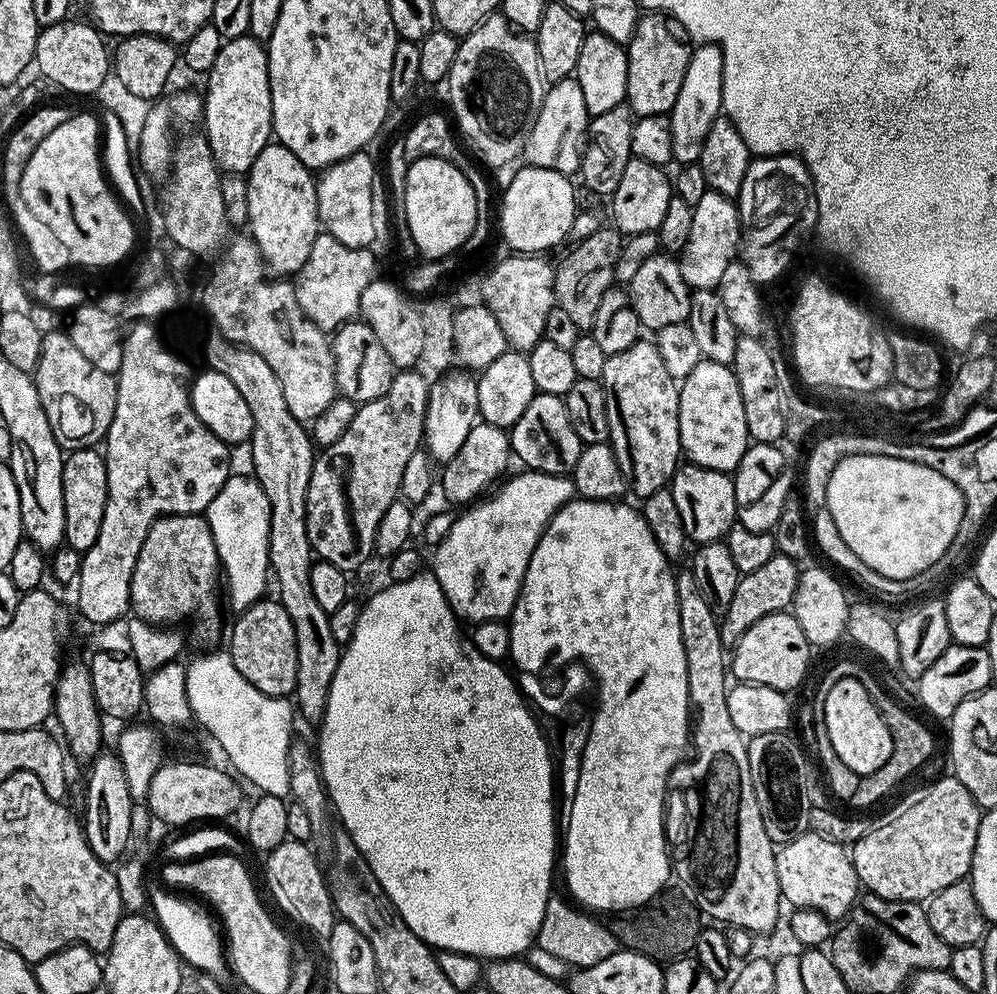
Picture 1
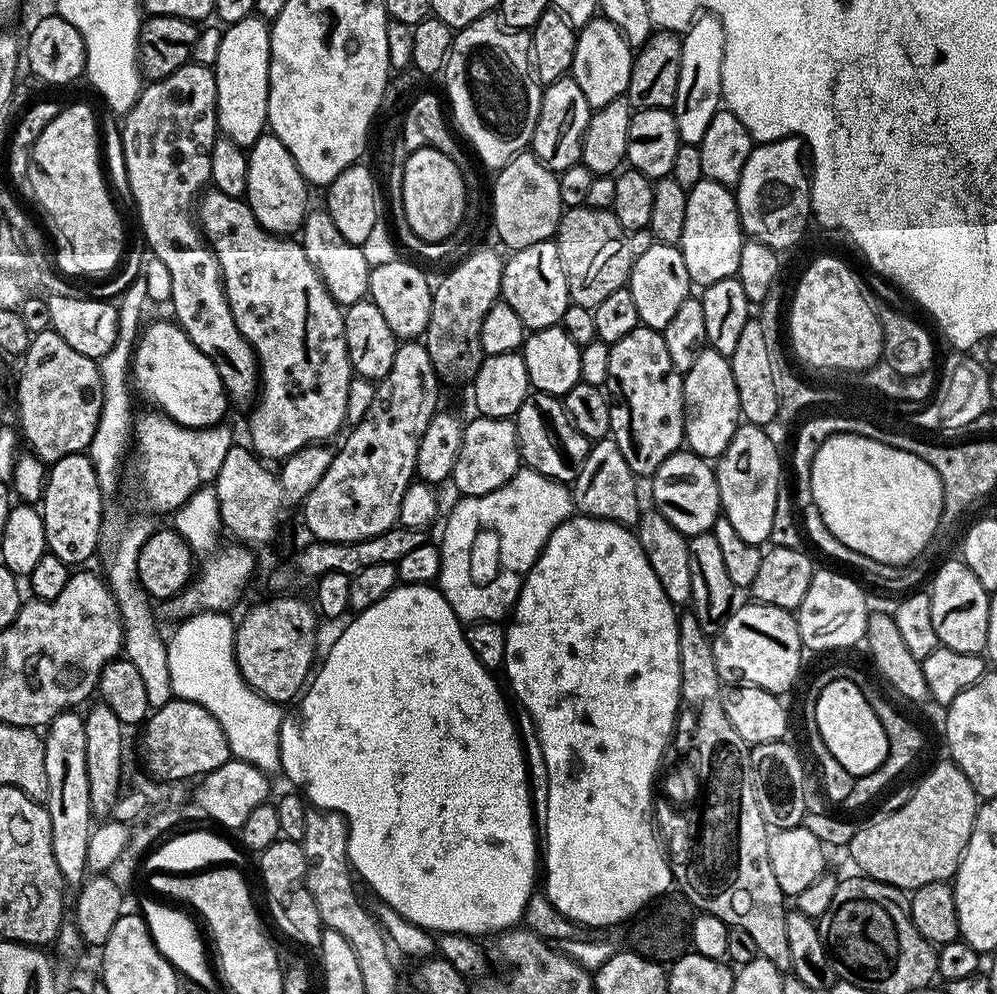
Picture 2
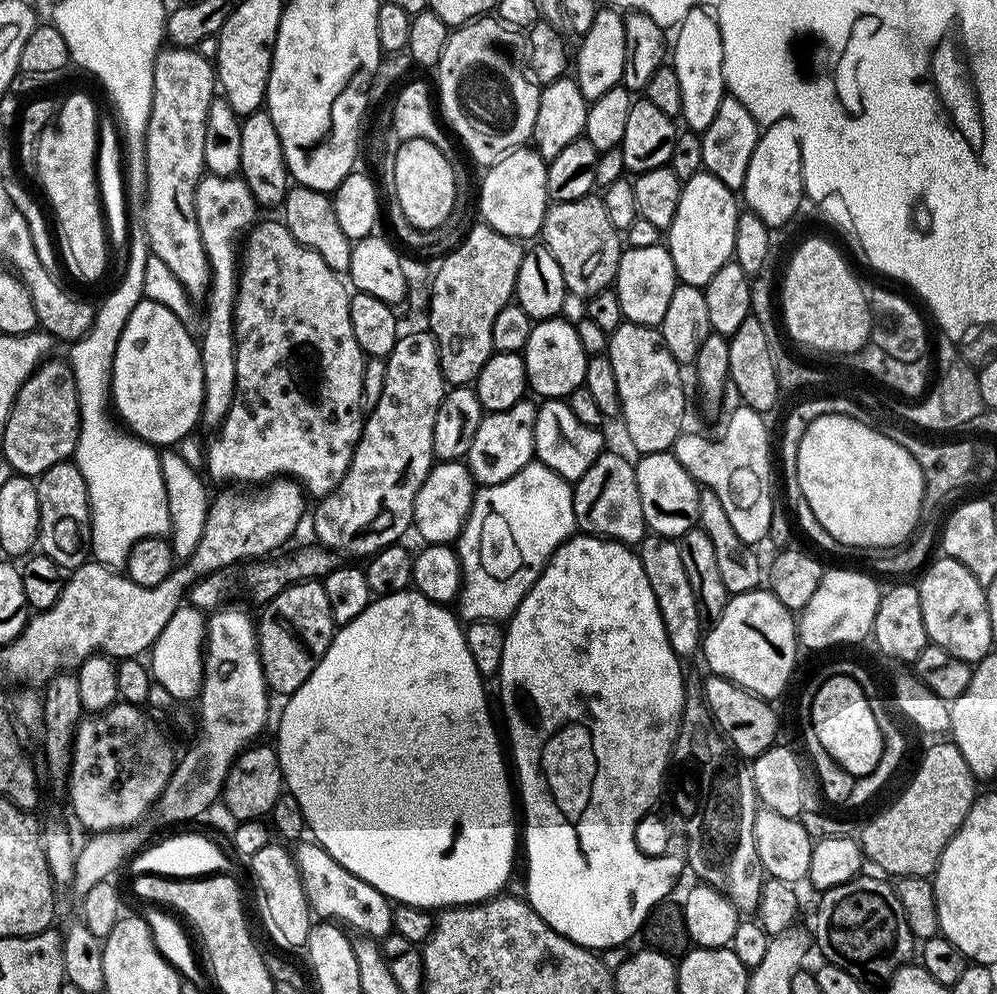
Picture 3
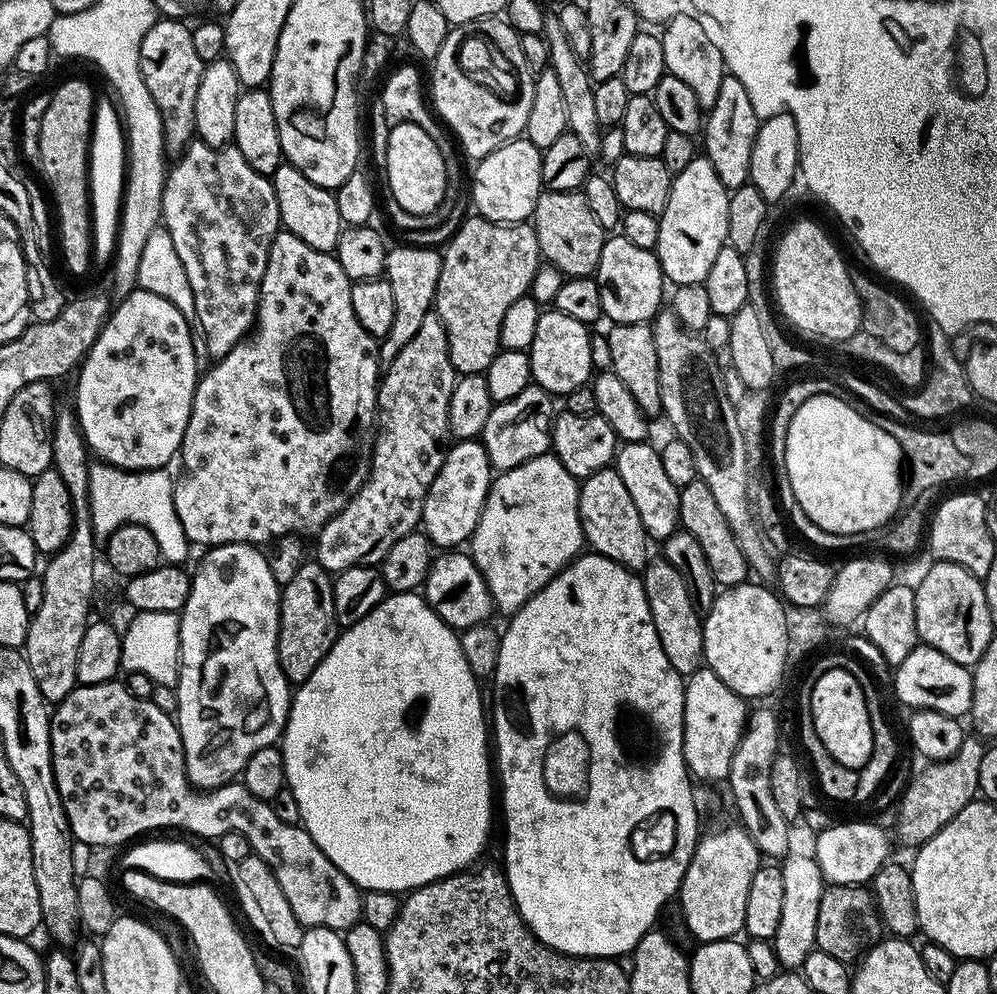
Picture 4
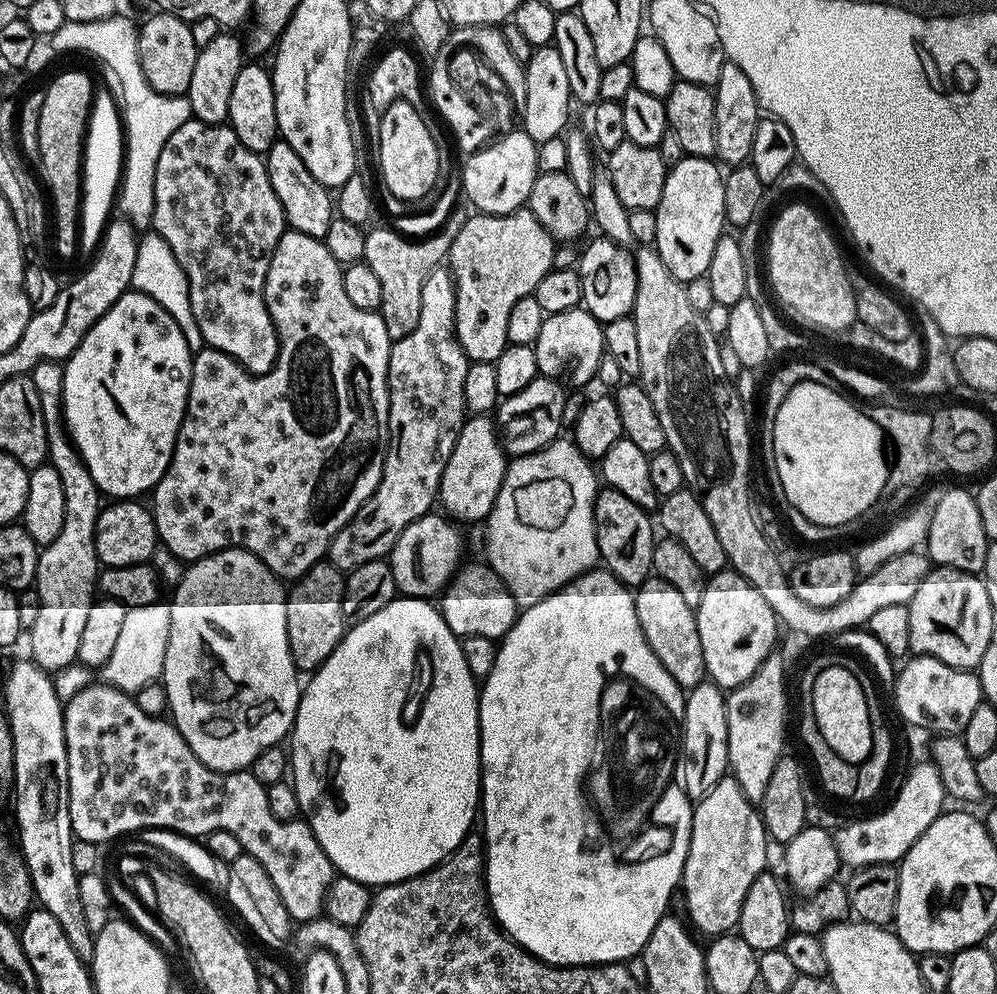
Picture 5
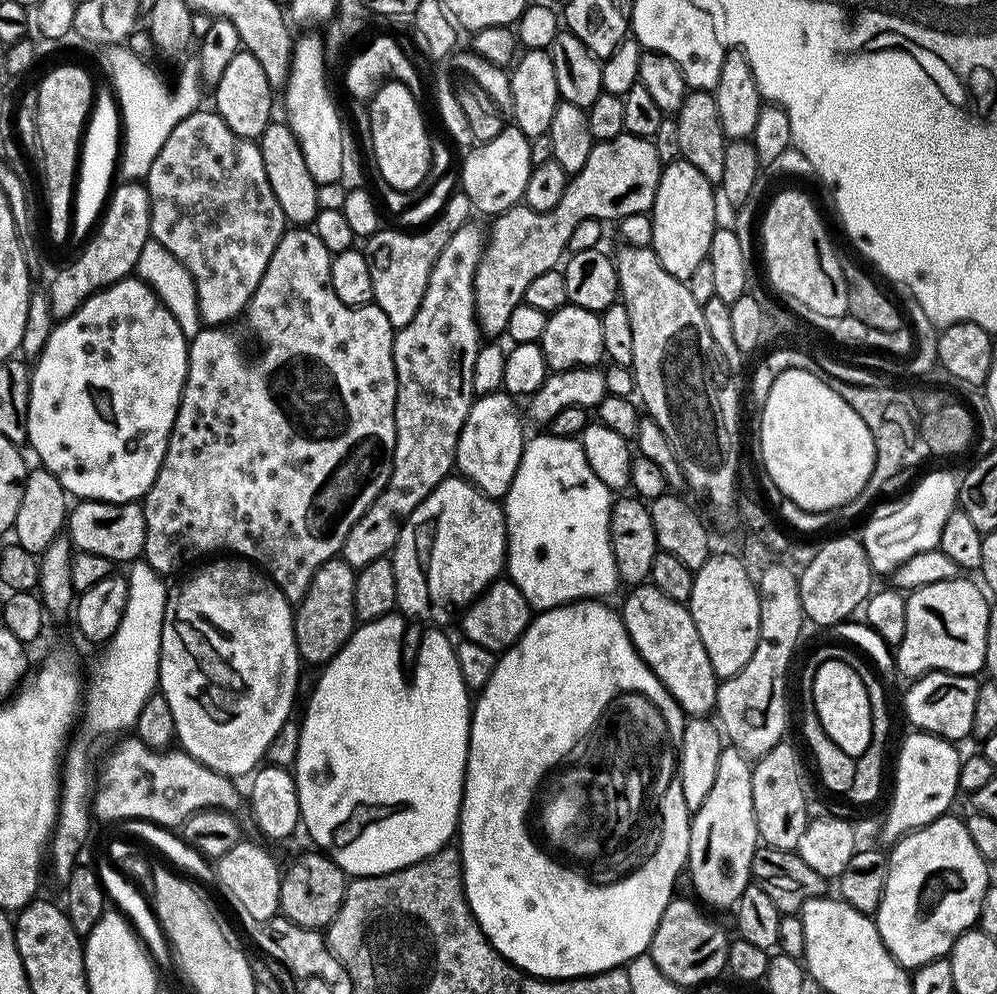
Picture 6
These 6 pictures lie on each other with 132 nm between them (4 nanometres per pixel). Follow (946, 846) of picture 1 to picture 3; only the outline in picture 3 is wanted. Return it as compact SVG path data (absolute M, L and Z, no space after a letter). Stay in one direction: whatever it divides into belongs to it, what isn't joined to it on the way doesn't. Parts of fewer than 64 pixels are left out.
M956 744L930 745L904 793L858 832L860 851L865 861L869 865L877 864L881 873L889 872L884 874L892 878L931 877L942 858L942 850L946 850L950 838L954 838L972 804L978 799L976 787L978 781L972 775L970 766L966 766L966 758L962 758L962 750L958 750Z

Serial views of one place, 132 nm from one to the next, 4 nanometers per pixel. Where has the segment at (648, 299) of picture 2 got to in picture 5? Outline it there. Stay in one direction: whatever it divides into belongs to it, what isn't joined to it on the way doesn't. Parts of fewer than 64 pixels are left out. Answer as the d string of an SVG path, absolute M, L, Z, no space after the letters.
M597 235L595 239L582 248L578 256L582 307L601 325L605 325L631 313L638 290L638 274L633 253L625 245L615 244L606 236Z

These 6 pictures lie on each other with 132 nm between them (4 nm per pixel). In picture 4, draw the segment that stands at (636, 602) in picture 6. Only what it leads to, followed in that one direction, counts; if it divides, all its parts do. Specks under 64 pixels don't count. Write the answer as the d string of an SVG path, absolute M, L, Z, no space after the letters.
M663 558L649 559L642 569L642 579L646 602L650 602L650 618L654 618L654 630L658 630L658 642L662 642L666 658L670 658L670 666L687 678L705 663L704 621L690 603L690 593L686 590L686 582L682 582L682 574L678 574L670 562Z

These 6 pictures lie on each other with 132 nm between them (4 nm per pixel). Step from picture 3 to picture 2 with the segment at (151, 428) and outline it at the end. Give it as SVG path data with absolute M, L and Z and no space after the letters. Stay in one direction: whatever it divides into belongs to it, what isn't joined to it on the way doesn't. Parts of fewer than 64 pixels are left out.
M156 320L149 328L145 327L141 331L136 351L132 354L131 383L139 395L141 392L148 396L152 403L149 405L162 410L165 416L184 428L211 428L219 425L223 421L220 419L230 409L222 378L218 378L214 362L210 362L210 358L206 358L206 354L202 354L194 342L190 342L179 324L168 320Z

